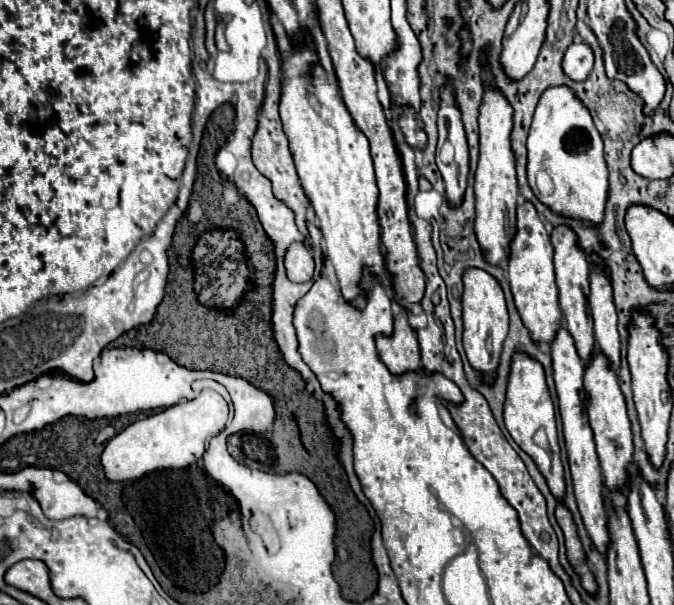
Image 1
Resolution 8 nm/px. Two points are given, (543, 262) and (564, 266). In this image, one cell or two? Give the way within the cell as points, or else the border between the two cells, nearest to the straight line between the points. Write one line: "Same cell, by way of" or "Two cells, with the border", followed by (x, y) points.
Two cells, with the border (550, 235), (550, 241), (553, 245), (554, 250), (553, 264), (556, 276), (556, 283), (558, 286), (558, 299), (559, 306), (562, 312), (563, 324)

